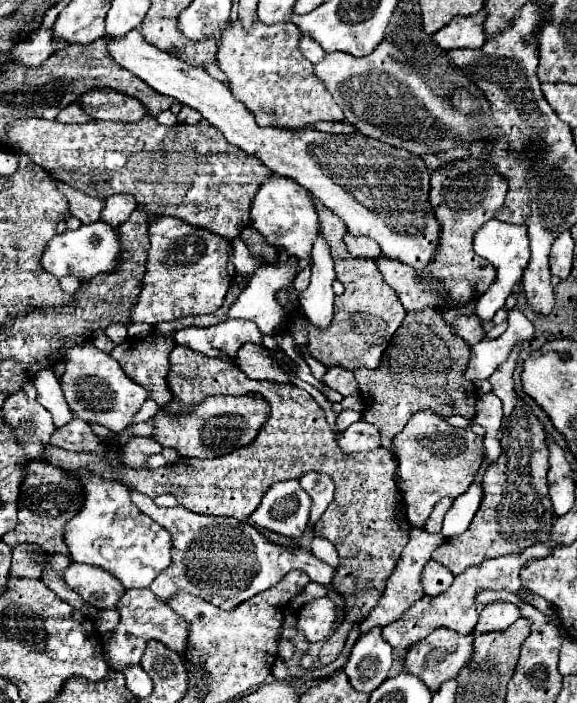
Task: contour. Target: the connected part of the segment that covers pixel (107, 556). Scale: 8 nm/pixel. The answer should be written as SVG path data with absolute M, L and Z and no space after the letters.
M62 468L62 472L76 478L84 492L82 508L70 522L66 522L64 530L64 542L72 560L110 572L122 582L124 588L148 588L170 564L170 534L132 504L128 488L120 482L106 480L86 468Z

